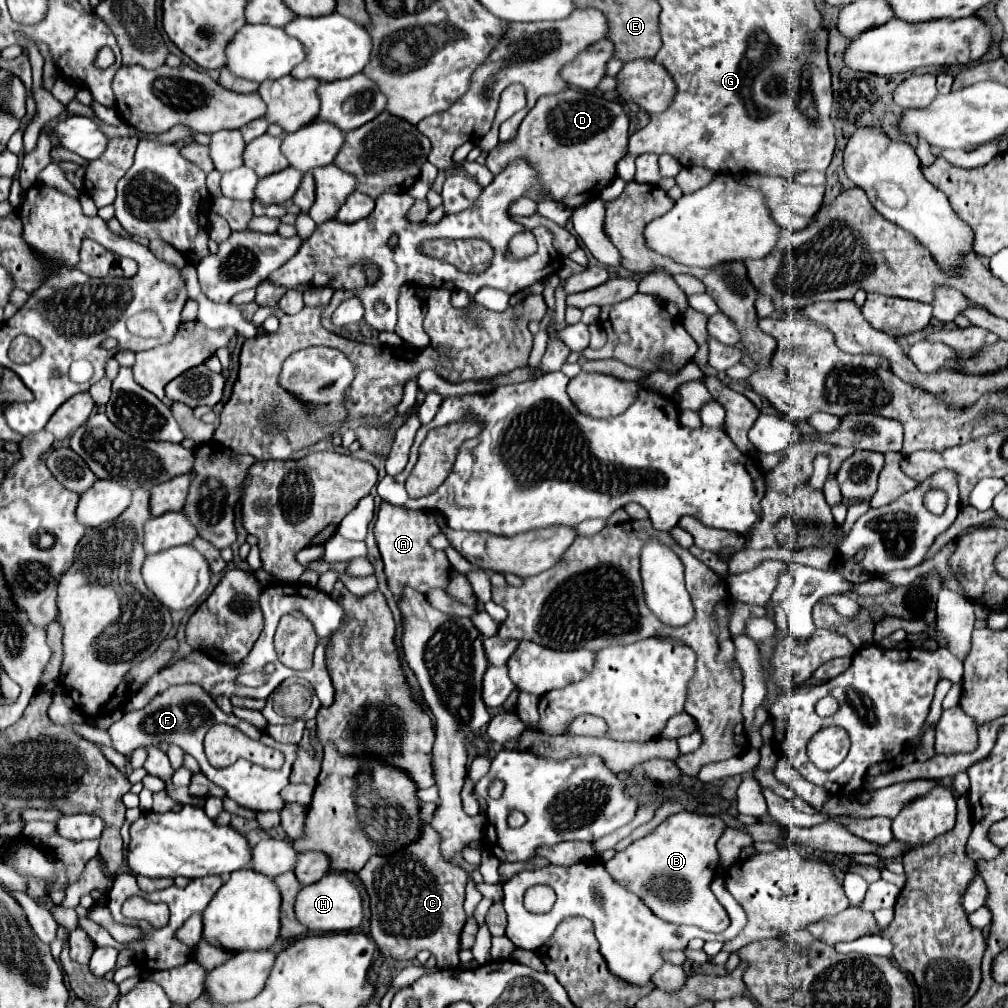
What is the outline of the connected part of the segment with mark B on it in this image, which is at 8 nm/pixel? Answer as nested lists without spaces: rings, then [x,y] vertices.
[[[688,811],[674,813],[662,821],[652,835],[618,851],[614,859],[606,863],[606,869],[616,881],[636,893],[658,917],[670,923],[696,925],[704,931],[720,933],[728,927],[730,919],[712,895],[710,883],[718,867],[716,841],[724,827],[726,823],[714,815],[696,815]]]

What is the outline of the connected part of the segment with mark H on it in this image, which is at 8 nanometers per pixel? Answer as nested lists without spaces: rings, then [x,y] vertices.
[[[332,873],[300,889],[300,895],[296,897],[296,917],[304,927],[316,933],[350,931],[362,923],[362,899],[358,889],[344,875]]]

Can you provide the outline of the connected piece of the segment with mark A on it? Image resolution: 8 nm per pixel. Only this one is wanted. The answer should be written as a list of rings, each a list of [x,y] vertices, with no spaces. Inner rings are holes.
[[[382,501],[376,523],[374,523],[374,537],[378,541],[378,547],[380,547],[380,553],[384,559],[388,587],[396,599],[402,597],[402,589],[406,585],[410,585],[412,589],[416,589],[424,595],[430,589],[446,587],[446,573],[450,567],[446,553],[432,549],[428,543],[428,539],[438,533],[440,533],[440,527],[436,523],[434,513],[414,511],[414,509],[406,509],[406,507],[398,507],[388,501]]]

